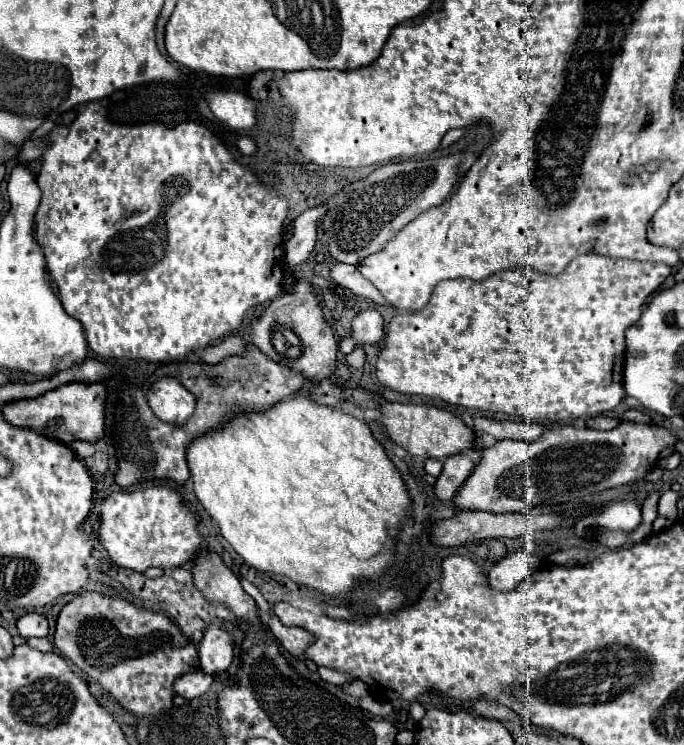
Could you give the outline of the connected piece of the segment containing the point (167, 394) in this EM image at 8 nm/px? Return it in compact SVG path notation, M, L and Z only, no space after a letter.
M162 377L154 383L148 393L148 403L158 419L164 419L176 427L186 425L194 413L194 395L170 377Z

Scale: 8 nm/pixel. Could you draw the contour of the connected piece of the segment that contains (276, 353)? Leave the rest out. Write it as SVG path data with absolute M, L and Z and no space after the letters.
M306 279L296 281L296 291L292 295L284 293L274 299L266 313L252 327L252 343L276 363L298 371L314 385L320 385L324 379L330 379L336 369L338 339L332 327L324 321L316 293Z

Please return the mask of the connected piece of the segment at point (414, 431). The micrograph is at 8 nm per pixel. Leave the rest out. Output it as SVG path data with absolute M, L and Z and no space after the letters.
M384 403L382 405L382 425L386 427L390 439L406 449L414 457L422 459L446 459L448 455L466 453L476 443L476 429L466 425L458 415L434 407L434 405L412 405L412 403Z

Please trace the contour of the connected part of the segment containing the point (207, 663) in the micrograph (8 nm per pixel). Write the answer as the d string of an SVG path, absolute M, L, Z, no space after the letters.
M214 619L210 627L204 633L204 639L200 641L200 665L206 673L214 675L218 671L226 671L230 667L232 657L232 637L220 627L222 623Z

